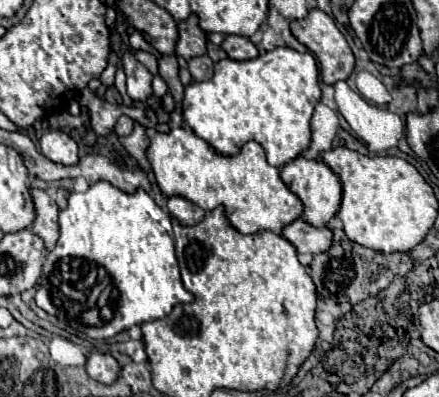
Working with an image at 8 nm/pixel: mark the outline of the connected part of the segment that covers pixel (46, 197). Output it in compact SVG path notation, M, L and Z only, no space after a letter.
M31 189L33 205L35 205L35 221L31 225L31 231L43 239L45 249L51 251L59 239L59 225L57 215L59 209L53 201L53 197L43 189Z

